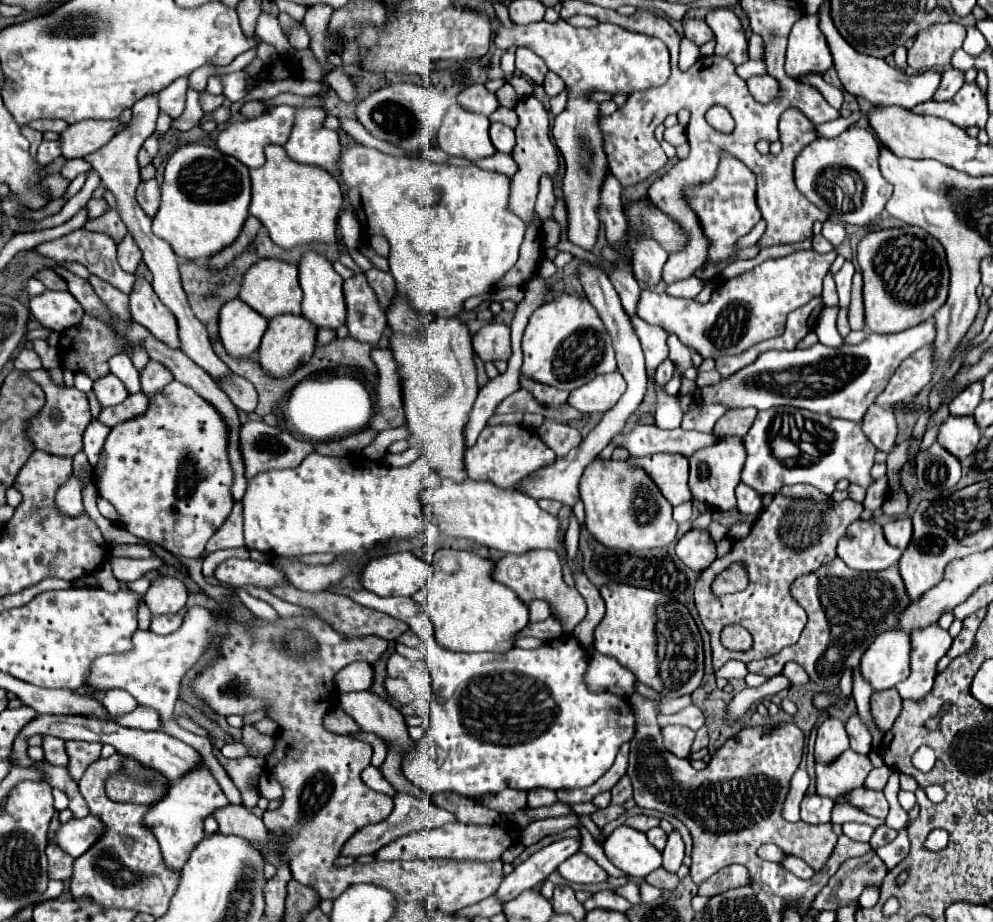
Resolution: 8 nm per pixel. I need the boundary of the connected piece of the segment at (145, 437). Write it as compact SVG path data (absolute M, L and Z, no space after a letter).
M178 381L168 383L152 401L150 409L146 411L148 415L142 415L138 419L120 423L116 427L112 427L106 443L104 443L104 451L106 451L106 465L100 477L100 497L108 499L116 511L118 511L118 519L124 525L126 531L130 531L136 537L142 537L146 541L152 541L160 547L164 547L166 551L170 551L172 555L182 555L182 557L200 557L204 551L204 545L208 543L208 539L218 531L218 527L228 519L228 515L232 513L232 465L228 463L228 423L224 423L224 417L216 411L216 407L212 407L212 403L208 403L206 399L202 399L198 393L194 393L188 385L182 385Z

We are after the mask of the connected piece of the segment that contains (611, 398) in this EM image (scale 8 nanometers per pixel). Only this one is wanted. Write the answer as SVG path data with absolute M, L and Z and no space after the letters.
M618 371L608 375L598 375L584 387L572 391L568 397L568 405L588 415L606 413L616 405L616 401L624 395L624 391L626 391L626 381L624 377L620 377Z

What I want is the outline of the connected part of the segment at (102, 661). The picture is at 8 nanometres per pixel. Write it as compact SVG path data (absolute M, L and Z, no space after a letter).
M190 607L184 613L182 625L178 631L174 631L172 635L156 635L152 631L142 631L138 629L132 637L134 647L126 653L120 655L104 655L100 659L94 661L92 665L92 673L88 679L88 685L92 685L96 691L108 691L108 689L124 689L128 691L140 705L152 707L156 709L156 713L162 719L162 731L166 731L168 735L192 745L196 751L202 751L202 755L206 757L206 761L212 767L214 778L222 787L224 793L229 799L230 804L242 805L240 791L228 777L224 767L218 763L216 755L212 753L212 745L210 741L204 737L198 737L190 731L180 729L172 715L174 715L174 703L178 699L180 693L180 679L184 677L184 673L196 665L196 661L208 651L214 635L216 635L216 623L220 619L218 611L210 611L206 607Z

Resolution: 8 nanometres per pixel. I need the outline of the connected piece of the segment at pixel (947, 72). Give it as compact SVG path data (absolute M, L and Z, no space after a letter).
M954 67L952 69L944 69L942 83L940 83L940 89L934 95L934 101L948 101L948 99L952 99L960 91L962 85L964 85L964 71L954 69Z

